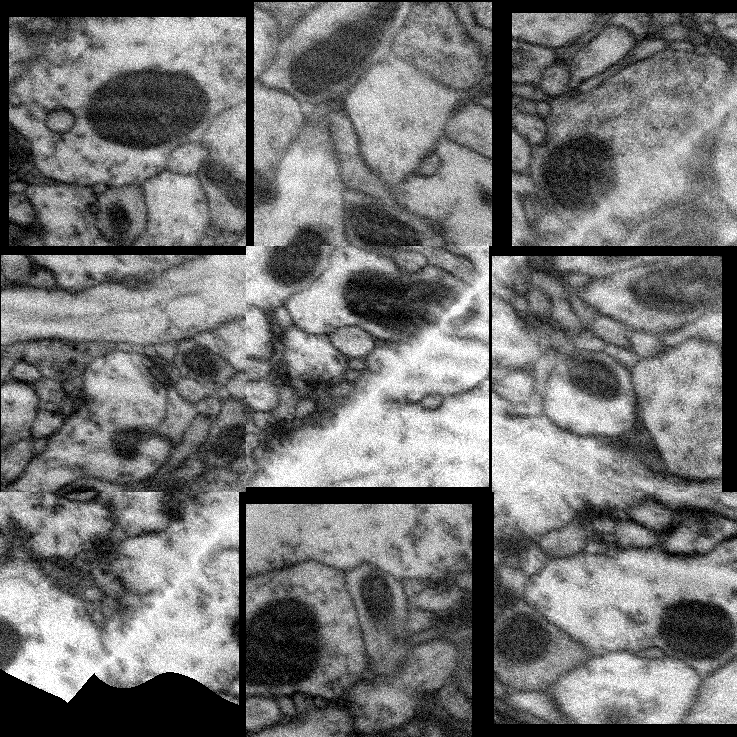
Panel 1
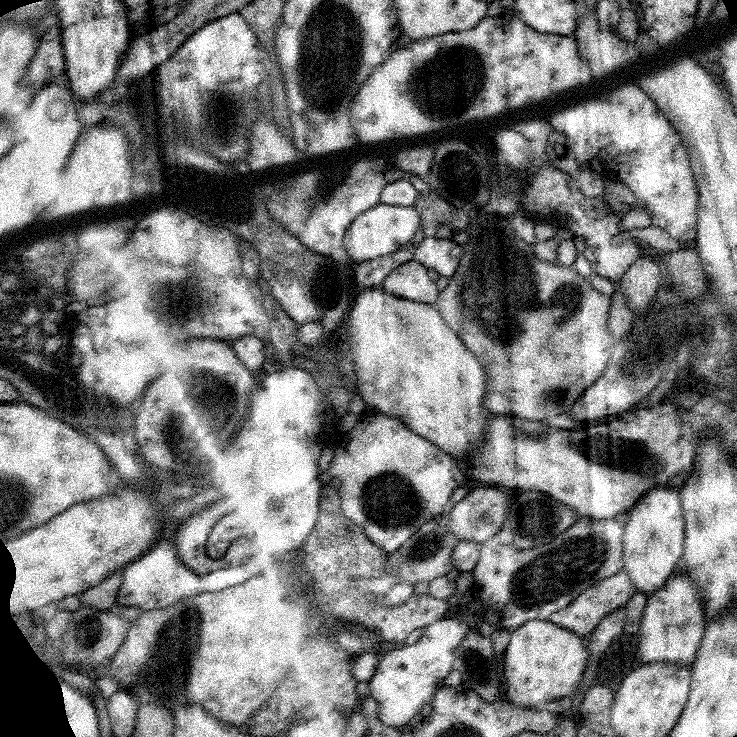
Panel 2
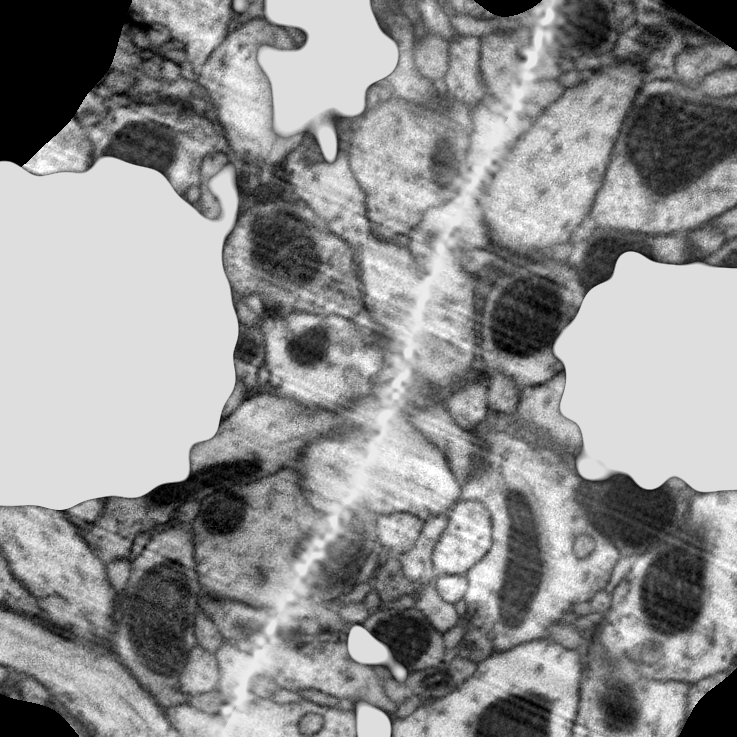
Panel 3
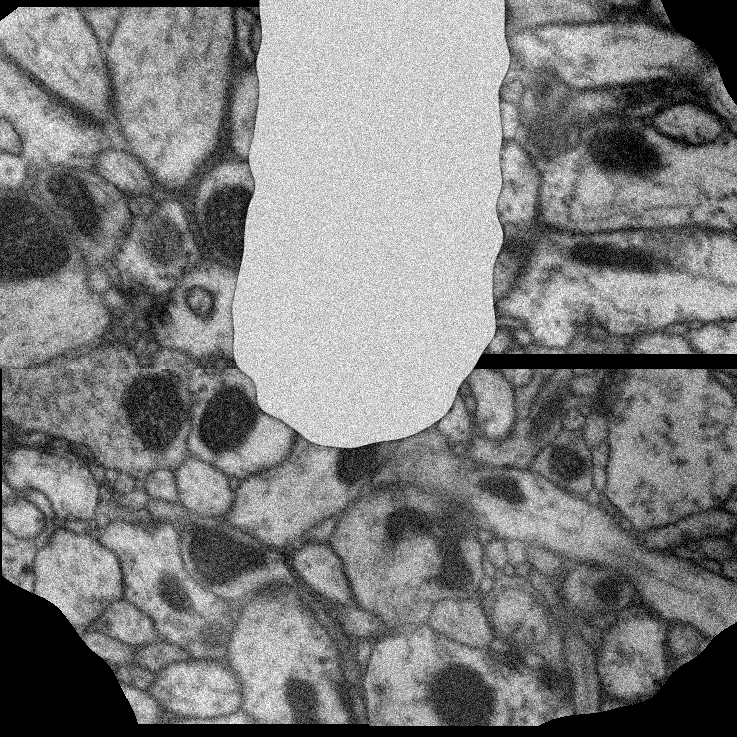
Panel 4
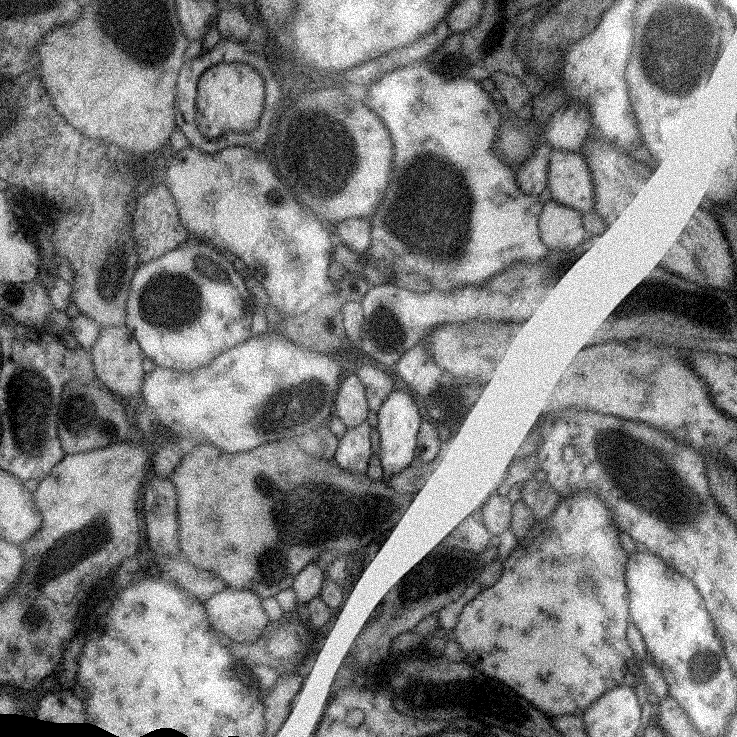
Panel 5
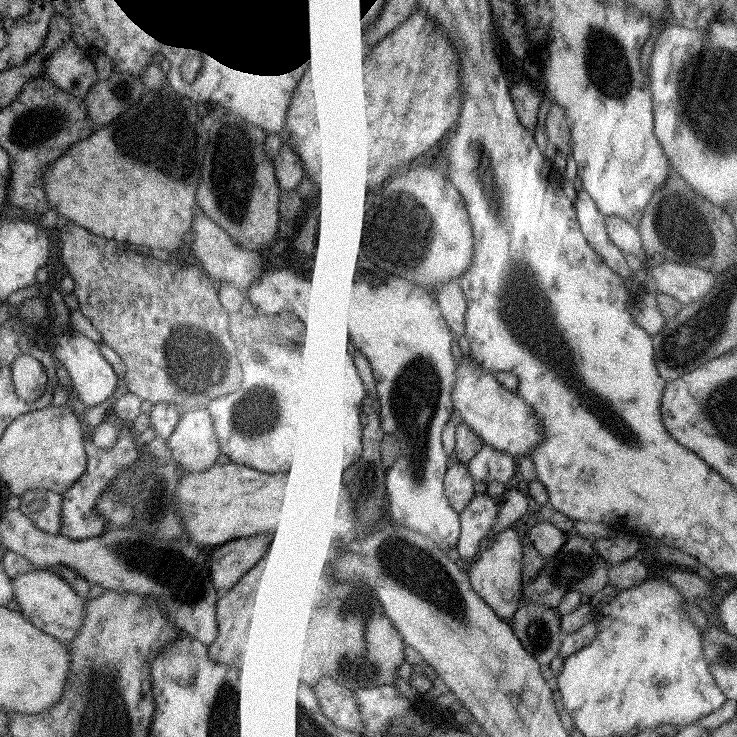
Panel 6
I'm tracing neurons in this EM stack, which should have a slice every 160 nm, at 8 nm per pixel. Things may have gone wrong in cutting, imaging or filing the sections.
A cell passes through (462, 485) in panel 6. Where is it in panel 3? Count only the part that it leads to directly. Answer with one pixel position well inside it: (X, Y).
(398, 534)

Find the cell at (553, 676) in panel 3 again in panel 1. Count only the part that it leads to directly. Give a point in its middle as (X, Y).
(124, 391)

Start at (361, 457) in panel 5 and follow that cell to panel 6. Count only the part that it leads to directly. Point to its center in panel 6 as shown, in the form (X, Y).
(479, 517)

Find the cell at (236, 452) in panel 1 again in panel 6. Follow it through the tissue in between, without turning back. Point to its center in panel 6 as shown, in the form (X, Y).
(574, 568)

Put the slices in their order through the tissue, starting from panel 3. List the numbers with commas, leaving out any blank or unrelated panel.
3, 2, 5, 4, 6, 1

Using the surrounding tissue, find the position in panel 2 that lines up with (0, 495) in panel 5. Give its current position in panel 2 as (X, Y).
(647, 563)

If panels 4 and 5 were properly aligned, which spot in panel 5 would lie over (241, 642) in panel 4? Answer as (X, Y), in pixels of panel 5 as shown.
(39, 486)

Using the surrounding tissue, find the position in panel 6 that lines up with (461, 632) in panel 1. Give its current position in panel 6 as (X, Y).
(662, 273)

